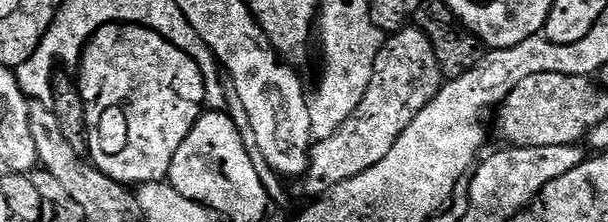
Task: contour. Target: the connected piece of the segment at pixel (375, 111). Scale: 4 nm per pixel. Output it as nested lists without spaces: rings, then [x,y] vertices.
[[[403,27],[389,34],[376,55],[372,83],[368,83],[368,91],[364,91],[360,107],[356,107],[343,128],[337,129],[328,139],[313,142],[310,163],[304,174],[307,191],[318,193],[314,195],[326,195],[345,186],[346,181],[370,167],[375,167],[443,84],[436,51],[432,51],[432,43],[428,43],[428,35],[424,35],[424,31]]]

